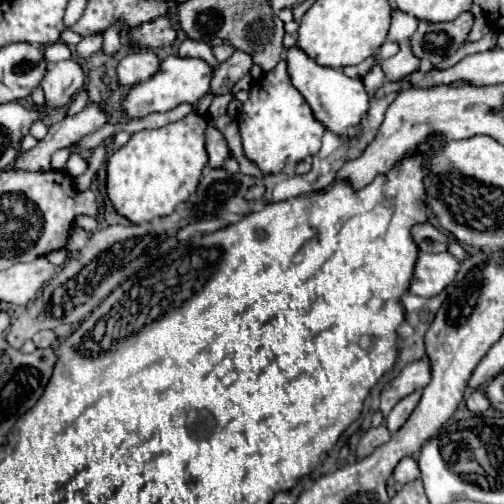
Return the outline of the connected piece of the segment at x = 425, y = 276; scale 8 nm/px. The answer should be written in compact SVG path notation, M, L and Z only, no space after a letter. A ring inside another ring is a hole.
M420 252L414 278L410 284L410 294L432 298L454 282L458 270L460 270L460 262L450 252L442 252L442 254Z

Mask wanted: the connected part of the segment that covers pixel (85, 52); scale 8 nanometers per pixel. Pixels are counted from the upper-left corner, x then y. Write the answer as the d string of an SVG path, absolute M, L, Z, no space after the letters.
M92 34L92 36L86 36L78 46L76 46L76 52L82 56L82 58L88 58L90 54L102 50L102 34Z

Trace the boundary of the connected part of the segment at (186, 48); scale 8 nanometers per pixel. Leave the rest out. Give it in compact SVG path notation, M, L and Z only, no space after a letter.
M186 38L182 44L180 44L180 50L178 50L180 56L184 58L202 58L206 60L208 64L212 64L212 68L218 66L214 54L212 54L212 48L206 44L206 42L196 42L192 38Z

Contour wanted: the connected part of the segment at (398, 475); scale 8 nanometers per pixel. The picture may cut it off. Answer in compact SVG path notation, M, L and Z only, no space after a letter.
M402 458L398 462L398 466L394 468L394 480L396 482L406 484L406 482L416 480L418 476L420 476L420 468L418 468L418 462L414 458Z

